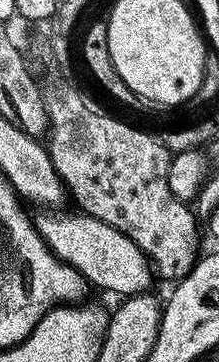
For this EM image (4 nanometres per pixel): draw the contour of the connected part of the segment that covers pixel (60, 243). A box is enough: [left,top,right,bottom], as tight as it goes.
[34,211,153,298]

